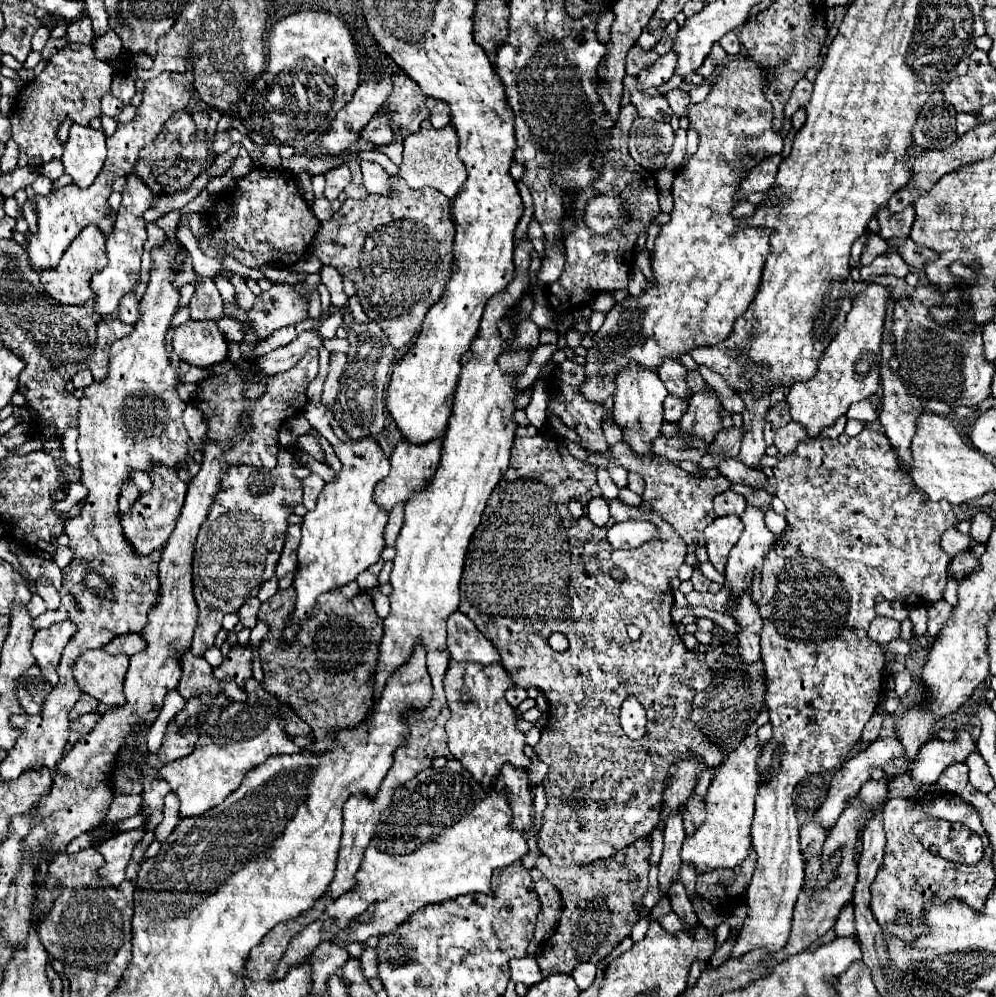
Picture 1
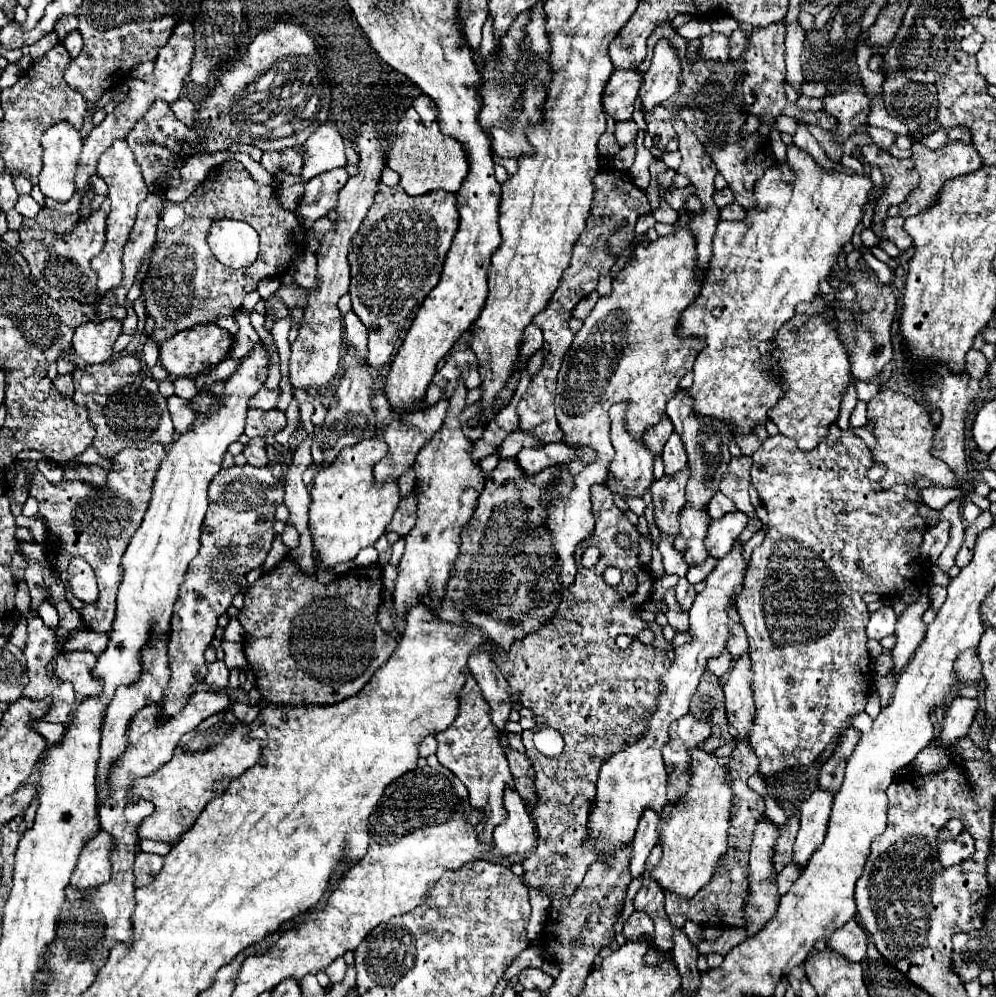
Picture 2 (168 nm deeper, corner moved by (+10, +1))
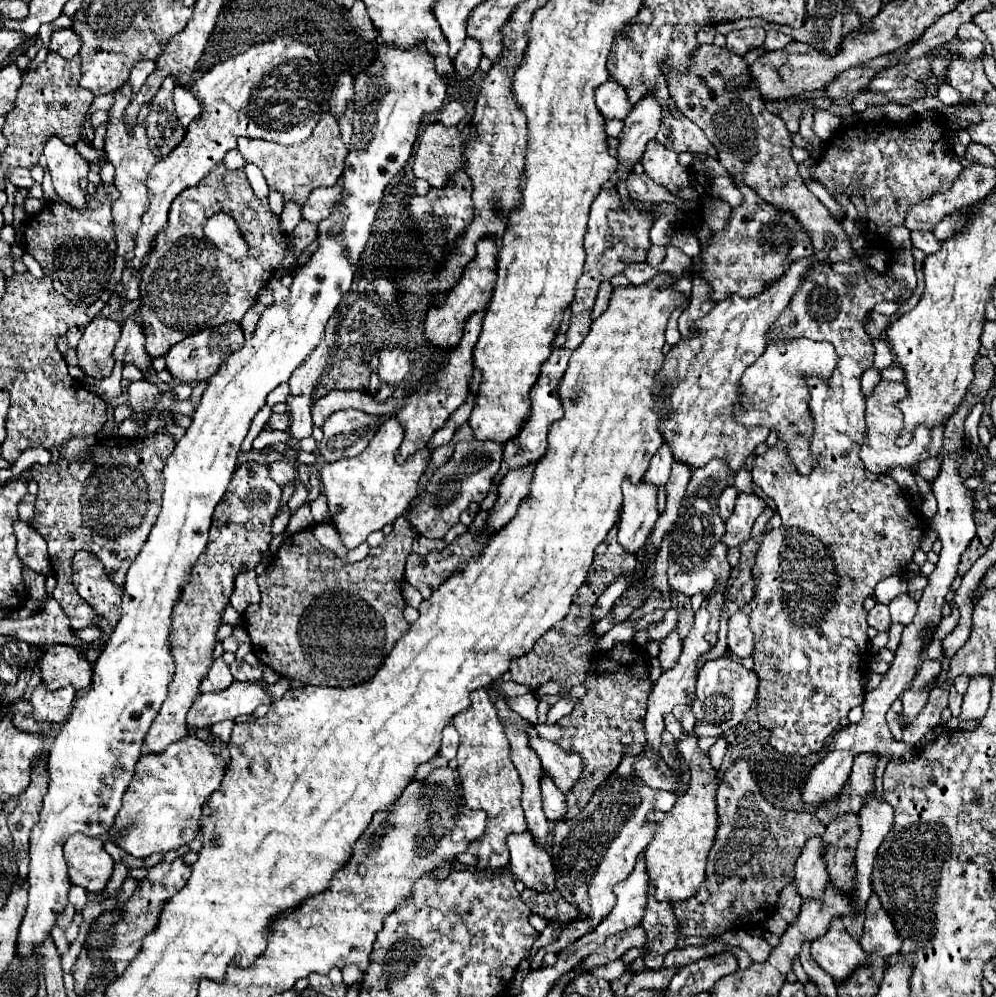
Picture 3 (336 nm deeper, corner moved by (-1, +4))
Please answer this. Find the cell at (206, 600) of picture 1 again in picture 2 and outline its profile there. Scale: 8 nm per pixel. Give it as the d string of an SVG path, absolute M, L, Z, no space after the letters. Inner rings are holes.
M249 464L221 470L209 484L209 508L201 526L201 548L193 562L189 562L171 616L171 682L161 700L163 718L177 714L191 698L193 684L205 678L207 662L203 652L213 640L219 616L227 612L233 596L239 592L237 578L241 574L247 576L247 572L265 562L275 540L275 508L283 504L283 494L285 488L273 478L271 468L253 468Z

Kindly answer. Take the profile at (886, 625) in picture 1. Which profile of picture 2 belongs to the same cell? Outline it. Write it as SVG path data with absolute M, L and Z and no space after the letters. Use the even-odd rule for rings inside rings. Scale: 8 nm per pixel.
M881 606L877 612L871 614L867 624L867 638L881 640L895 632L895 612L891 606Z

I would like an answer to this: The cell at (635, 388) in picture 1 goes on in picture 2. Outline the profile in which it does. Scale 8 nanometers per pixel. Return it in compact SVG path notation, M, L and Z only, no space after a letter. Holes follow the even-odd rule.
M619 402L617 406L611 406L611 410L609 410L609 418L611 418L611 444L615 448L615 458L609 464L609 472L617 480L617 484L615 484L615 480L609 480L607 486L613 492L617 492L617 494L643 496L645 488L649 488L651 482L653 482L653 454L649 454L649 450L645 450L643 438L629 436L629 430L625 430L625 414L627 414L625 402Z

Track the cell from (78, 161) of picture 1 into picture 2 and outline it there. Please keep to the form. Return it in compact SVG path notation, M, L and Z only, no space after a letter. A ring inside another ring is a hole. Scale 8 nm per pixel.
M57 122L55 126L51 126L43 138L41 138L41 144L43 144L43 168L39 172L39 188L41 192L47 196L47 198L53 198L57 202L67 202L73 194L75 194L75 174L77 174L77 166L79 166L79 156L81 156L81 150L83 150L83 138L81 138L81 132L73 126L69 126L69 122Z

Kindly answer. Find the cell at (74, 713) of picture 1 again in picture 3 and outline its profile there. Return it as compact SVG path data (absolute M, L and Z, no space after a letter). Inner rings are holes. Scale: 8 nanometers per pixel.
M42 683L32 691L30 705L32 715L36 715L36 721L48 721L48 723L64 723L72 711L76 691L72 687L56 689L56 691L44 691Z

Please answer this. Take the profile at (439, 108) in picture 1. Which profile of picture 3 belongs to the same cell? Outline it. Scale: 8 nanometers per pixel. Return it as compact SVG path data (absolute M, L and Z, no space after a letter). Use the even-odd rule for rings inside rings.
M450 101L450 103L444 105L444 109L442 109L442 113L440 113L440 121L442 121L446 127L452 127L452 125L456 125L458 121L462 121L464 115L466 115L464 107L462 107L460 103L456 103L456 101Z

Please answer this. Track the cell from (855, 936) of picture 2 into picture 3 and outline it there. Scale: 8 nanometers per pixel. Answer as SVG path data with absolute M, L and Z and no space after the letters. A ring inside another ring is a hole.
M876 893L866 905L866 921L860 945L866 953L876 953L882 957L890 957L900 951L900 937L896 925L892 923L892 917L884 911Z

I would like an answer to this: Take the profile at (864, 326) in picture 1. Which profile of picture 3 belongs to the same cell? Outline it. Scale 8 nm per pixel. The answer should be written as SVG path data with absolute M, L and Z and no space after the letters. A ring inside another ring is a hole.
M792 339L792 341L776 341L766 347L756 363L752 363L742 379L740 379L740 403L734 405L734 419L744 427L768 427L778 433L778 439L786 443L788 457L796 463L796 471L800 475L808 475L808 471L816 465L816 459L808 447L808 439L812 437L812 417L808 409L808 375L818 375L828 379L838 363L838 353L830 343L818 343L812 339Z

